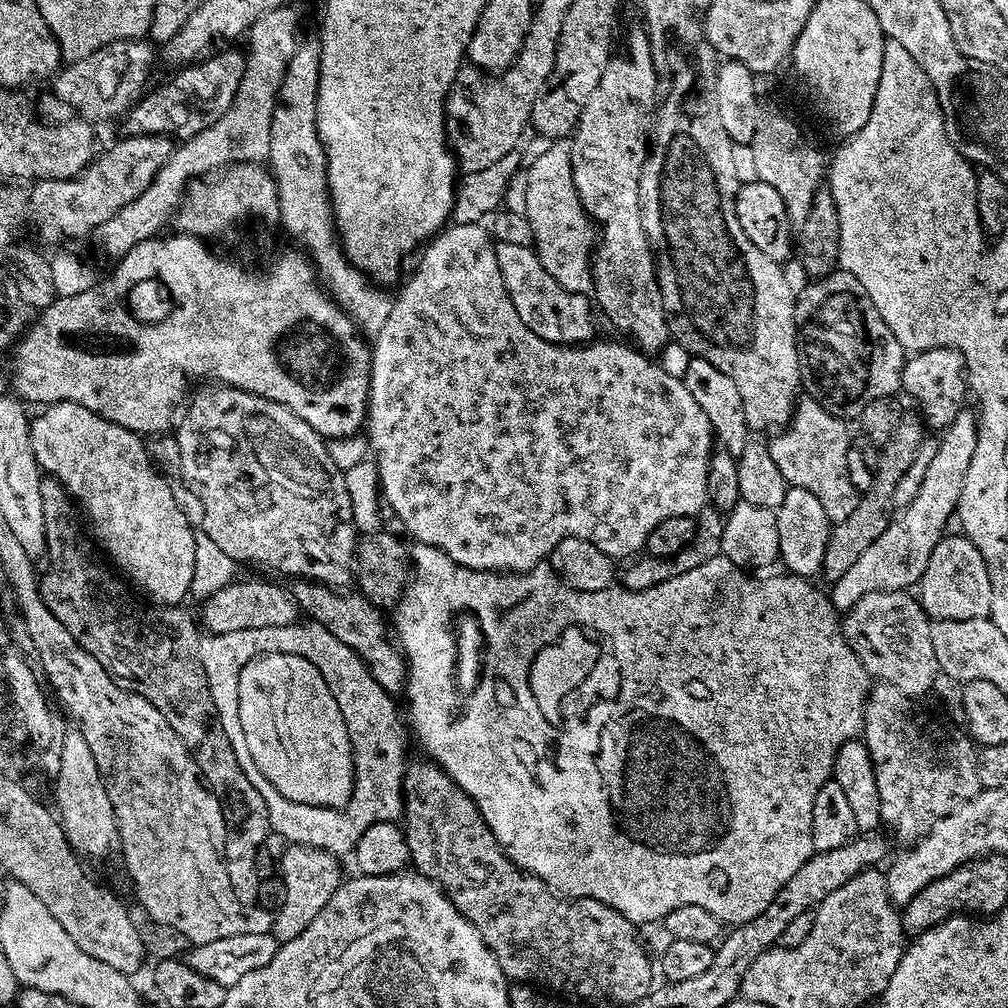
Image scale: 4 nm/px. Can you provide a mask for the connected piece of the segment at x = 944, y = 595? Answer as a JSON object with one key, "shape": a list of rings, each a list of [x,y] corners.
{"shape":[[[945,534],[938,542],[938,546],[934,546],[934,550],[930,554],[930,562],[926,562],[926,570],[918,585],[918,599],[924,607],[924,611],[933,621],[982,619],[991,613],[992,587],[990,578],[986,578],[986,566],[982,554],[978,554],[978,550],[971,544],[967,536]]]}

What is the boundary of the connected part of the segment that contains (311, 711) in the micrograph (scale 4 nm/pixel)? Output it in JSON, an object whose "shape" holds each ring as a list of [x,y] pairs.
{"shape":[[[272,652],[269,656],[258,656],[240,672],[236,701],[242,734],[246,734],[247,757],[252,758],[255,771],[261,772],[269,784],[299,804],[319,804],[321,808],[331,809],[346,803],[354,779],[352,747],[338,702],[334,702],[327,682],[315,665],[294,654]]]}

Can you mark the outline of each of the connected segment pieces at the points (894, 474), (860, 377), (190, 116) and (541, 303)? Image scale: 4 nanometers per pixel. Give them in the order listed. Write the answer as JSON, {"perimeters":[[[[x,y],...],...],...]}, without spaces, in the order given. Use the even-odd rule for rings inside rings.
{"perimeters":[[[[901,415],[898,426],[894,426],[894,434],[886,443],[879,445],[876,467],[873,470],[873,481],[870,488],[857,499],[854,511],[846,522],[832,524],[828,529],[828,541],[826,542],[826,554],[822,558],[820,572],[828,579],[828,582],[835,582],[858,562],[862,550],[870,546],[886,530],[886,526],[892,521],[896,503],[894,502],[894,490],[898,490],[898,482],[902,474],[906,474],[910,462],[914,462],[914,454],[918,454],[918,446],[924,441],[926,428],[915,415]]],[[[835,270],[820,279],[813,279],[806,283],[804,289],[799,289],[798,295],[795,297],[796,302],[796,352],[800,355],[800,380],[802,381],[802,388],[804,388],[811,399],[818,401],[824,409],[827,410],[831,416],[838,416],[841,418],[859,417],[860,412],[866,406],[870,406],[870,402],[874,402],[874,398],[882,398],[883,396],[896,396],[901,391],[900,375],[904,369],[904,361],[906,359],[906,351],[902,345],[899,344],[898,338],[889,330],[886,322],[879,316],[878,310],[872,305],[870,298],[865,294],[860,284],[846,271]]],[[[220,52],[209,55],[191,66],[184,66],[169,84],[161,86],[157,92],[149,91],[141,95],[128,108],[123,117],[124,136],[166,136],[183,142],[189,136],[206,130],[234,102],[238,94],[238,86],[242,82],[242,74],[246,56],[240,52]],[[217,54],[217,56],[215,56]],[[177,136],[177,137],[176,137]]],[[[495,245],[496,266],[500,274],[500,283],[503,284],[512,309],[518,318],[538,338],[551,344],[565,346],[579,346],[587,344],[592,336],[592,312],[587,295],[580,292],[567,292],[547,270],[540,265],[540,260],[534,255],[531,247],[522,245]]]]}

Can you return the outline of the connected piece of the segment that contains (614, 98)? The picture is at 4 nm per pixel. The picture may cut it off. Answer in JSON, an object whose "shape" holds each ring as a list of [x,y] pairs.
{"shape":[[[640,38],[633,42],[632,57],[629,60],[619,54],[613,55],[606,70],[602,70],[602,78],[598,86],[594,86],[594,94],[590,94],[578,118],[568,148],[572,186],[576,197],[587,212],[589,220],[598,229],[598,243],[590,257],[590,289],[592,288],[591,295],[594,297],[595,307],[600,307],[605,318],[618,331],[625,332],[629,336],[627,339],[644,354],[659,353],[670,340],[668,322],[660,303],[660,292],[656,282],[655,261],[654,257],[652,258],[654,252],[647,234],[643,232],[639,207],[636,205],[639,174],[649,148],[650,117],[658,104],[656,74],[658,68],[653,63],[647,39]]]}

